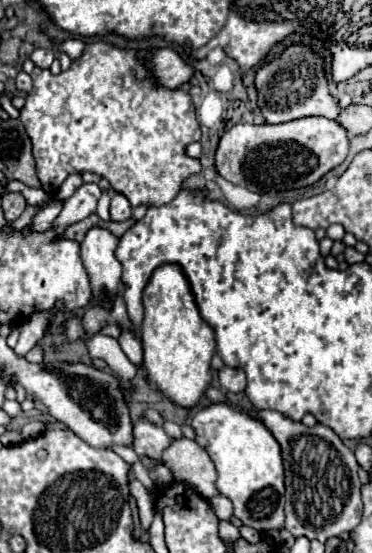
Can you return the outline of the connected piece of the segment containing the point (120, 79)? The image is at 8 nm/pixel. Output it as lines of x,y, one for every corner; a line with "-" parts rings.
98,40
88,44
84,54
58,76
52,76
50,70
34,68
30,74
34,88
26,96
20,120
32,140
36,174
48,194
54,194
72,172
94,172
106,178
116,192
122,192
134,208
138,204
160,206
174,200
186,176
200,172
200,162
184,154
186,144
198,142
202,136
192,96
182,88
168,90
158,84
150,66
154,52
150,50
146,56
140,56
132,48
118,48

